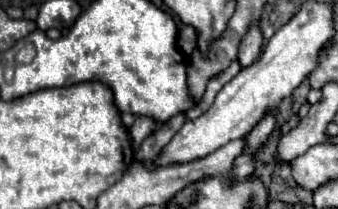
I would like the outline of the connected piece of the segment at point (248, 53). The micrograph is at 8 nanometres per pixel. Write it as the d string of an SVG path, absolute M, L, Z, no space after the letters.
M253 24L247 32L247 36L243 38L241 46L239 46L239 64L241 64L241 68L251 66L259 58L261 42L263 42L263 36L261 36L261 30L259 30L259 24Z

